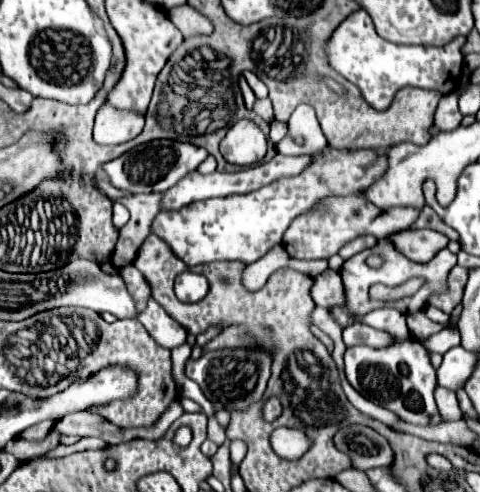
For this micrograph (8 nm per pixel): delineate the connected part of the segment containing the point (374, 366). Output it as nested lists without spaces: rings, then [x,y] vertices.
[[[393,307],[375,309],[363,317],[363,323],[376,329],[384,330],[394,336],[395,341],[389,347],[373,349],[367,345],[347,347],[345,351],[345,375],[347,381],[357,389],[365,399],[393,411],[397,417],[409,423],[437,423],[441,415],[437,411],[433,391],[435,383],[435,369],[427,359],[427,349],[412,339],[406,323],[406,315],[395,311]]]

